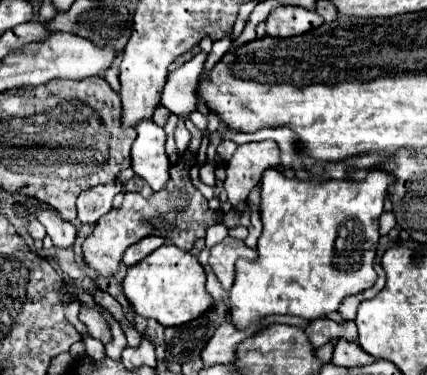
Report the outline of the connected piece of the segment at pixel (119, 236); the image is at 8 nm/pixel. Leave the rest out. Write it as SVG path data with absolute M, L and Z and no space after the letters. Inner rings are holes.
M186 150L180 160L170 168L170 180L166 188L154 192L150 198L144 198L140 192L128 192L124 194L124 202L120 208L112 208L106 216L102 216L94 228L94 232L84 242L84 258L92 270L96 270L102 276L112 276L118 270L118 262L122 260L122 254L128 246L142 240L146 234L158 232L164 238L172 240L182 250L192 250L196 238L206 236L206 228L212 224L218 224L222 218L220 210L210 210L208 200L194 188L190 180L190 168L198 164L198 154ZM162 216L162 220L170 226L162 232L152 226L152 218Z

